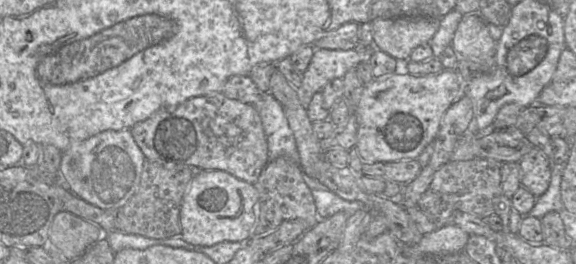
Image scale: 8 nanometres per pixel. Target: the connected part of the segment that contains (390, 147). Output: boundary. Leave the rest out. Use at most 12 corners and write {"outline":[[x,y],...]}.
{"outline":[[451,70],[364,86],[362,162],[417,159],[463,95]]}

